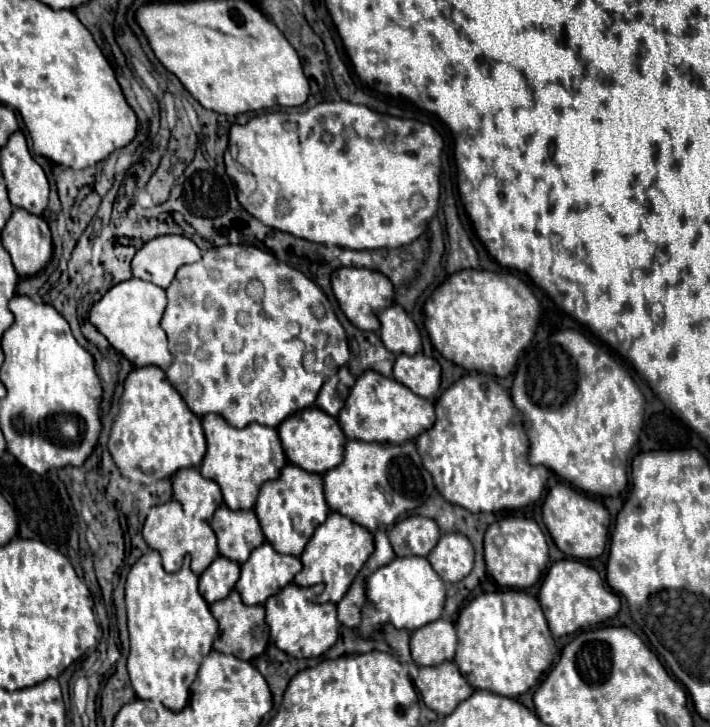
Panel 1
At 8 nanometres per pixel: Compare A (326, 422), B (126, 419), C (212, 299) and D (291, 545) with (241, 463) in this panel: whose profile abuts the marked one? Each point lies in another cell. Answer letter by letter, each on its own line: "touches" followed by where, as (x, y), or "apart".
A: touches (281, 445)
B: touches (205, 441)
C: touches (239, 427)
D: touches (265, 483)

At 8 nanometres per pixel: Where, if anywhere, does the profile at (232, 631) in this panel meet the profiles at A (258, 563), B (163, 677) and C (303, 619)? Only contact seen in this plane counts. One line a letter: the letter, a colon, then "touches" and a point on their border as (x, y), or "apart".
A: touches (243, 599)
B: touches (217, 624)
C: touches (265, 623)

